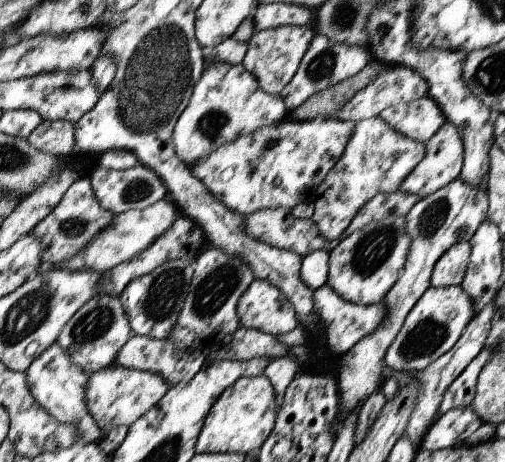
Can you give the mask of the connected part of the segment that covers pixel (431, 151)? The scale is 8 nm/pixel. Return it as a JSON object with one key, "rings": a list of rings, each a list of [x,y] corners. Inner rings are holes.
{"rings":[[[445,123],[441,129],[424,144],[425,155],[423,160],[413,171],[405,178],[405,181],[397,190],[402,194],[411,194],[421,200],[423,197],[430,196],[438,189],[444,188],[454,179],[457,179],[462,172],[462,163],[464,162],[464,145],[462,137],[457,133],[456,126]]]}

